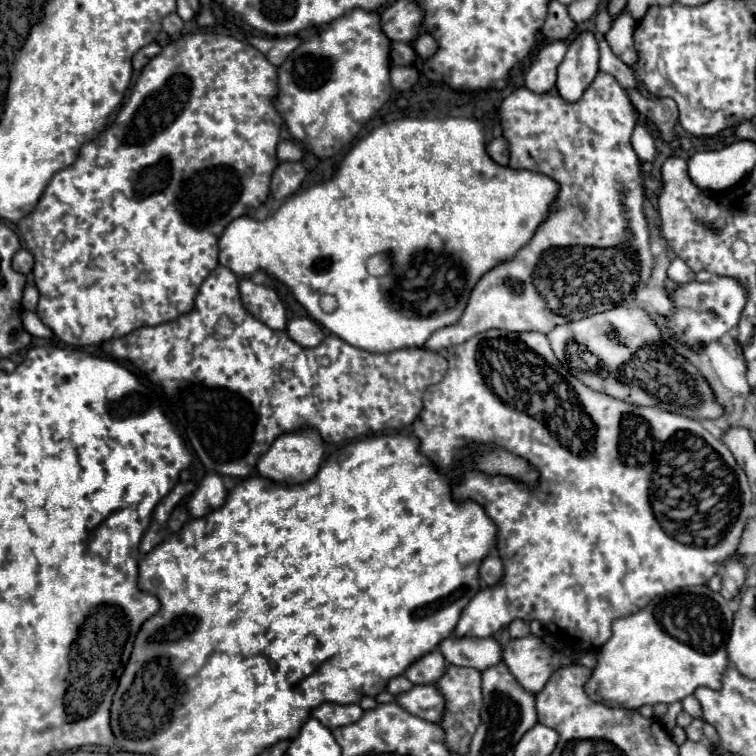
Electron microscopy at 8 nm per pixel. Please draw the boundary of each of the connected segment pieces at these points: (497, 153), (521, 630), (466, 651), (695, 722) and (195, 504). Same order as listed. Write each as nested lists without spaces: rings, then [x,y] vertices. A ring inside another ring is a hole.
[[[496,137],[490,145],[488,145],[488,153],[490,157],[500,163],[500,165],[508,165],[508,141],[504,137]]]
[[[514,619],[514,621],[510,623],[508,631],[510,631],[510,637],[512,637],[512,639],[518,639],[518,637],[526,637],[526,635],[530,633],[530,625],[528,625],[526,621],[522,621],[522,619]]]
[[[448,637],[440,643],[440,651],[444,653],[450,665],[474,667],[478,671],[484,671],[502,661],[502,645],[494,637],[486,639]]]
[[[692,719],[692,723],[686,727],[686,733],[688,733],[688,739],[690,741],[702,741],[704,735],[702,735],[702,727],[704,727],[704,719]]]
[[[208,473],[188,501],[190,515],[200,517],[208,511],[214,511],[216,507],[220,507],[220,503],[224,503],[224,495],[228,495],[228,491],[222,477],[216,473]]]

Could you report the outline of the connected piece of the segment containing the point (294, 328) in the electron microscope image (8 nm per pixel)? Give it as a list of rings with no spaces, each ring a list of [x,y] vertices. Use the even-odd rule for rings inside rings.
[[[310,317],[290,319],[286,325],[286,331],[288,331],[288,337],[292,341],[300,343],[302,347],[316,347],[324,339],[322,327]]]

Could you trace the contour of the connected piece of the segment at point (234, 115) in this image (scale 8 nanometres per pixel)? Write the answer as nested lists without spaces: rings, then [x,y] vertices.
[[[208,30],[182,35],[168,43],[142,69],[136,85],[130,91],[130,97],[126,99],[126,103],[122,105],[116,117],[116,123],[112,123],[96,139],[84,143],[78,159],[50,179],[34,211],[24,219],[20,219],[18,231],[36,261],[32,271],[34,283],[40,291],[40,303],[36,315],[42,319],[44,325],[48,325],[54,331],[54,335],[62,343],[74,347],[88,347],[88,345],[102,343],[106,339],[124,337],[130,331],[146,325],[154,327],[160,323],[168,323],[192,311],[200,283],[218,265],[218,239],[224,227],[228,227],[228,223],[232,223],[242,215],[252,215],[266,201],[270,193],[270,177],[278,165],[276,147],[284,123],[280,113],[274,107],[274,99],[278,95],[276,83],[278,83],[278,69],[272,63],[268,63],[268,59],[264,59],[264,55],[260,55],[260,51],[256,51],[252,45],[246,45],[244,41],[238,41],[230,34]]]

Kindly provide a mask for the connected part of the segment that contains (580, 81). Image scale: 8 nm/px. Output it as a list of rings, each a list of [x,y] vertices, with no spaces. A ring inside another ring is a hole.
[[[582,31],[570,43],[564,61],[558,67],[558,93],[574,103],[598,73],[598,43],[592,31]]]

